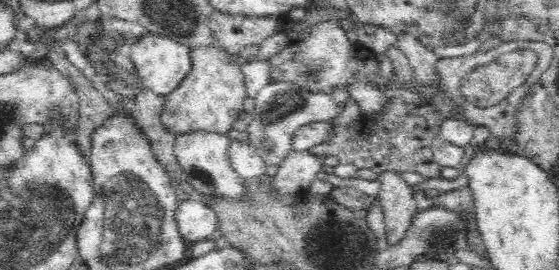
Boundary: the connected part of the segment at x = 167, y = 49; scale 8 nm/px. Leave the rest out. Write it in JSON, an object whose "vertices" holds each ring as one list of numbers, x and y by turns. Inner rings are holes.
{"vertices":[[148,32,132,42,128,52,130,60,137,68,140,84,157,95,167,95,175,88,178,88,181,80,184,80,184,77,192,68,189,46,178,44,178,42,167,36,157,35,152,32]]}

